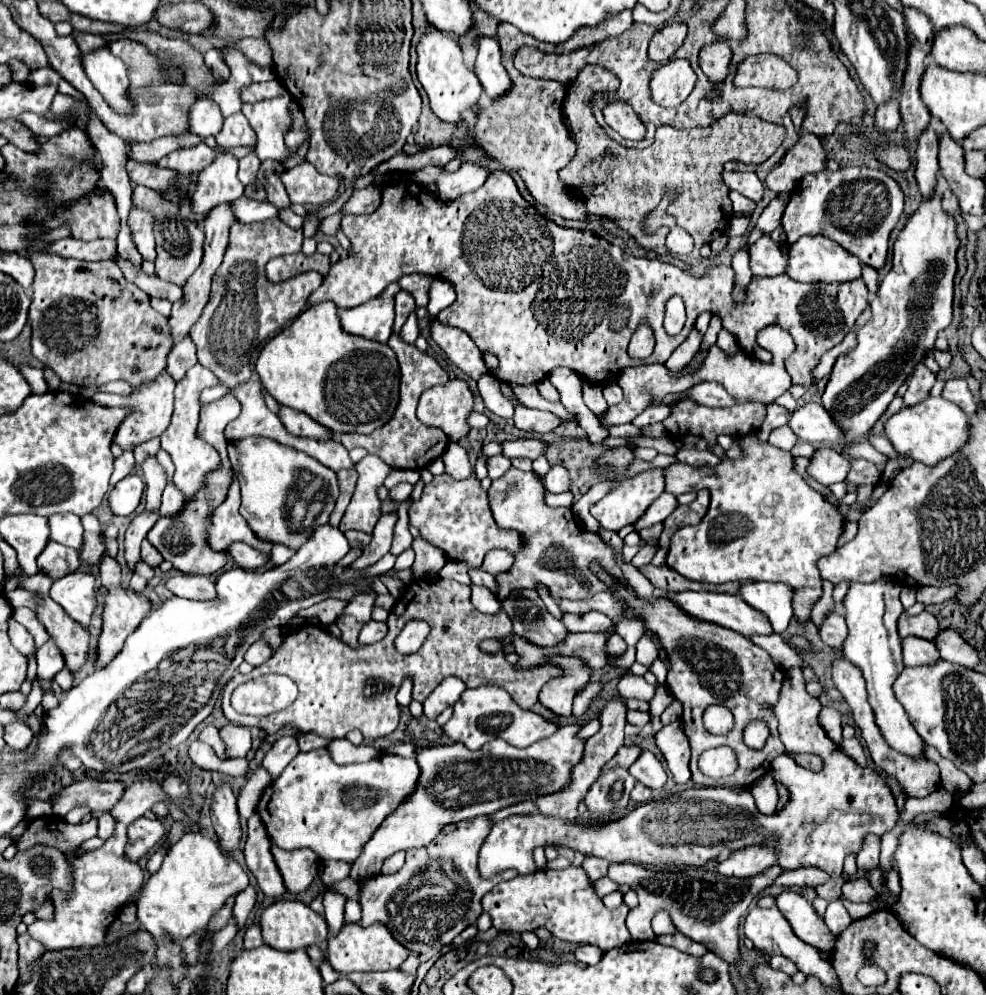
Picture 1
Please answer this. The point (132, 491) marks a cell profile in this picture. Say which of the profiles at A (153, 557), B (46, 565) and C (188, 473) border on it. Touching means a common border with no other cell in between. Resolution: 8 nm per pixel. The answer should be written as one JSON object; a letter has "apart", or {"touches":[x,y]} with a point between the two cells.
{"A":"apart","B":"apart","C":"apart"}

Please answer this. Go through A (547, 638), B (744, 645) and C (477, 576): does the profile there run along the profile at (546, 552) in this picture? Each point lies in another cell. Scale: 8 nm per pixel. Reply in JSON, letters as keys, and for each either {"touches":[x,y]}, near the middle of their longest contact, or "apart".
{"A":{"touches":[517,591]},"B":{"touches":[621,585]},"C":{"touches":[495,583]}}

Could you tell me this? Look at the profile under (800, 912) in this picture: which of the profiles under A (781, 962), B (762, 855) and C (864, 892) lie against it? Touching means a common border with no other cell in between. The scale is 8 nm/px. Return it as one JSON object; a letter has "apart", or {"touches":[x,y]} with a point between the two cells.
{"A":"apart","B":"apart","C":"apart"}

